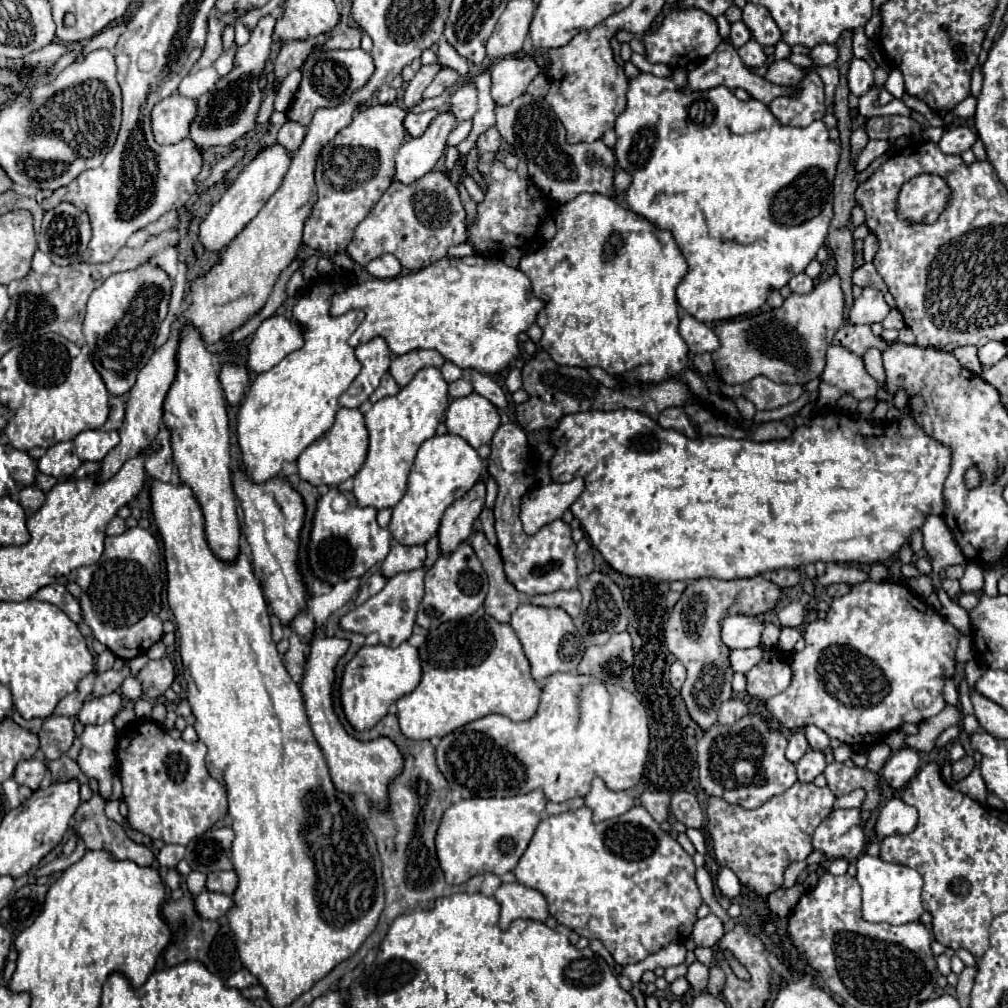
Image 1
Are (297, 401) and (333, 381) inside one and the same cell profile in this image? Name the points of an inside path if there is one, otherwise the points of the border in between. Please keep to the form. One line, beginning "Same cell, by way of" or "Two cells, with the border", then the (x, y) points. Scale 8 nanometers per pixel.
Same cell, by way of (315, 381)

